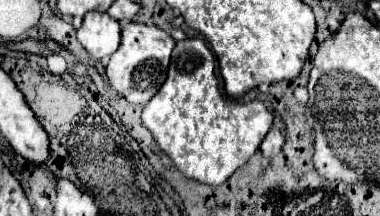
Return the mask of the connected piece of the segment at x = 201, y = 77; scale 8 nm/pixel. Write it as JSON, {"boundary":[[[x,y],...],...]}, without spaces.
{"boundary":[[[201,38],[177,42],[169,76],[161,90],[143,108],[143,124],[177,170],[207,186],[221,186],[257,150],[271,128],[273,114],[263,102],[237,104],[219,90],[215,56]]]}

